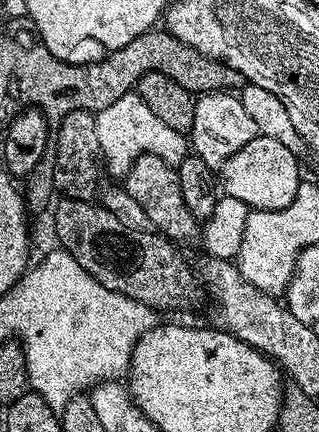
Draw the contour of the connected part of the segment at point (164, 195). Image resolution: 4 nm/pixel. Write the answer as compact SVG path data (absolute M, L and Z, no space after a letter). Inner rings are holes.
M151 150L143 152L129 165L129 171L123 177L123 187L127 194L139 202L150 225L166 240L181 246L184 245L184 240L198 239L199 222L191 210L187 210L187 202L183 202L183 190L179 190L179 178L174 165L159 158Z

